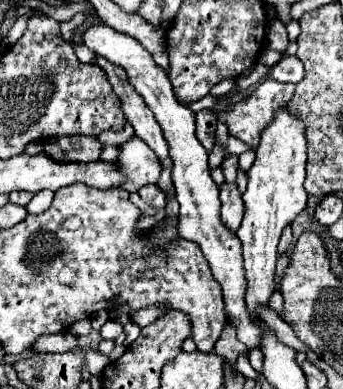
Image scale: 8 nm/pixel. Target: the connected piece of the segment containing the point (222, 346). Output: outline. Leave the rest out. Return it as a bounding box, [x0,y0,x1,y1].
[214,318,248,372]

